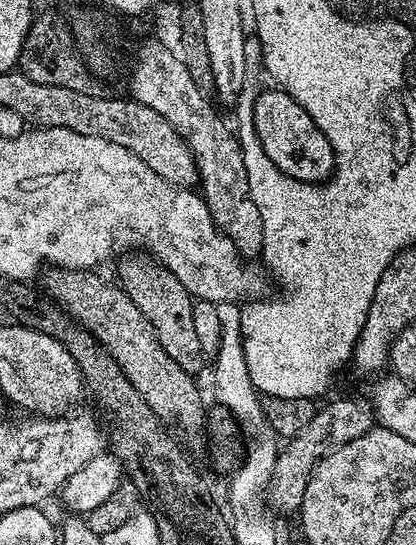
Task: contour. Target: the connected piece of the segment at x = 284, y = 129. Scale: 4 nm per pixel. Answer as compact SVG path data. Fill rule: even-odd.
M277 87L269 88L254 101L254 133L263 155L283 173L283 178L313 185L329 181L334 176L332 143L292 95Z

